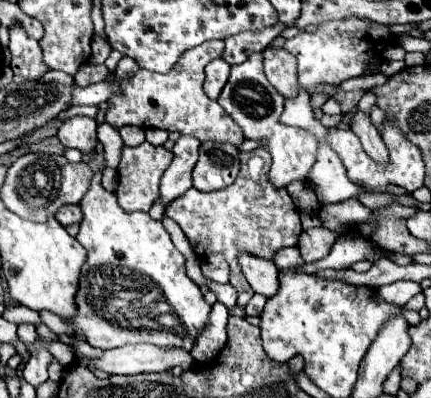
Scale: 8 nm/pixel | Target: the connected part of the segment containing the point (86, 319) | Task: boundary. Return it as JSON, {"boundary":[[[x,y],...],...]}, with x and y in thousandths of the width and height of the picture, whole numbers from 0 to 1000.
{"boundary":[[[241,405],[186,505],[195,555],[176,601],[204,631],[204,656],[190,671],[176,741],[181,796],[158,812],[223,877],[348,862],[445,882],[483,812],[487,766],[432,691],[427,646],[404,621],[376,555],[357,555],[329,530],[283,530],[269,490],[237,475],[237,430],[246,422]]]}

